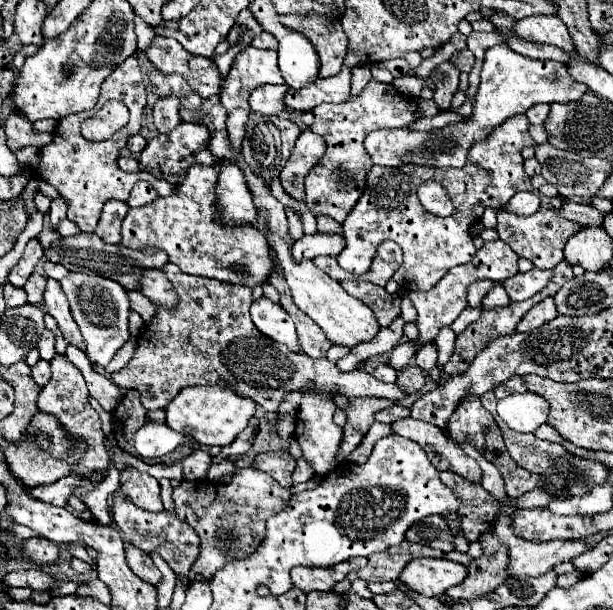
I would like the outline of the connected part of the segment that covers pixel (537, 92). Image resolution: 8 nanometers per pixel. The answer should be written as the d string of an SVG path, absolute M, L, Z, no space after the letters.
M498 44L486 50L480 78L482 80L474 102L474 112L470 118L466 118L462 124L444 126L442 130L432 132L408 132L406 128L374 130L364 140L366 152L370 154L372 162L380 166L402 166L410 162L436 168L462 168L466 164L468 148L474 142L484 140L506 118L522 114L540 102L574 102L588 90L586 84L576 82L568 74L564 64L558 64L556 60L530 60L518 52L512 52L508 44Z

